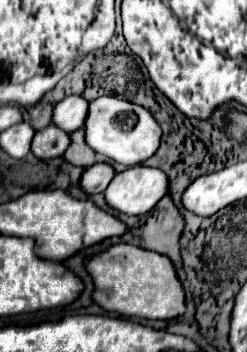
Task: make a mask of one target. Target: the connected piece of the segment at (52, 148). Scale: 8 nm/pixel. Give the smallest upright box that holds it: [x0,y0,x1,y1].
[32,123,70,159]

